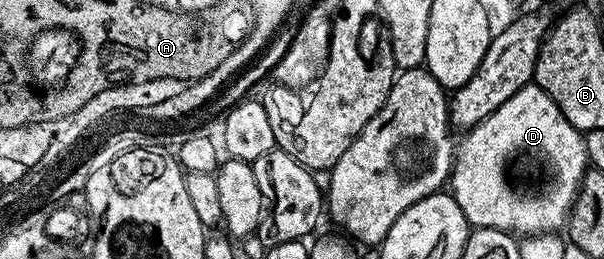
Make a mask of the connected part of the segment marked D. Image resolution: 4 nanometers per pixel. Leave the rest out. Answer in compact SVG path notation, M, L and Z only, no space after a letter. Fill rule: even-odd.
M531 83L516 91L508 103L492 111L492 115L485 117L463 137L466 138L457 146L454 159L452 196L471 226L504 229L518 235L549 233L565 226L574 199L578 196L582 176L588 168L584 136L576 127L572 127L572 123L568 123L568 119L564 119L560 107L556 107L553 99L539 85ZM510 153L512 157L506 163L506 169L502 169L502 163Z

